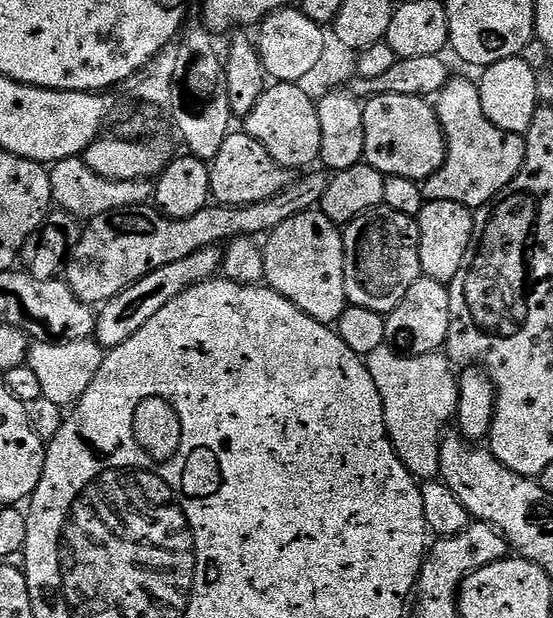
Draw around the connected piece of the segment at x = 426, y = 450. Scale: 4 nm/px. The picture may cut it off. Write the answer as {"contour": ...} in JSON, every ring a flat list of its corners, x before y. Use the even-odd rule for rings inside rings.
{"contour":[[385,345,366,356,368,372,382,397,382,409,388,435,396,456,420,481,432,481,440,473,440,423,450,419,436,407,448,391,449,364,436,355,401,355]]}

